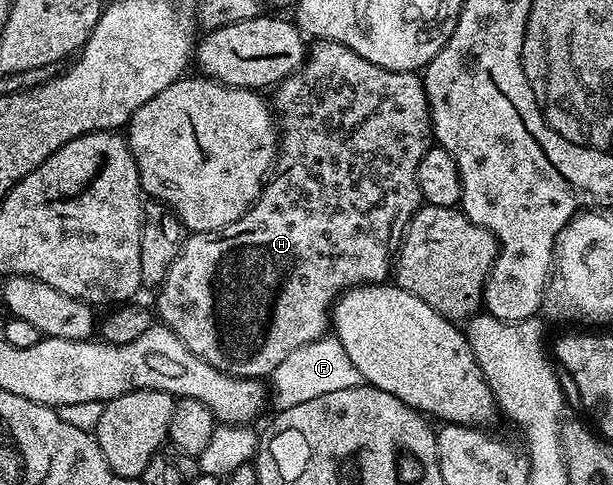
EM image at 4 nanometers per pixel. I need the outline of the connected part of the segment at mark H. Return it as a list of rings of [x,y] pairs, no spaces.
[[[316,40],[315,45],[306,50],[305,60],[299,68],[292,71],[285,80],[274,86],[273,113],[277,118],[279,148],[275,155],[274,166],[264,184],[263,192],[255,204],[247,210],[241,219],[229,223],[212,233],[191,233],[183,242],[183,248],[175,256],[162,285],[158,286],[155,297],[154,312],[158,320],[168,329],[175,332],[205,363],[209,363],[222,373],[234,377],[270,378],[271,373],[285,359],[285,355],[297,351],[297,347],[305,347],[305,343],[313,343],[328,332],[331,324],[331,307],[339,294],[355,285],[373,285],[388,280],[393,269],[393,241],[391,236],[395,229],[402,230],[410,223],[421,204],[417,187],[417,163],[425,155],[432,144],[431,112],[427,106],[427,96],[423,90],[423,79],[418,72],[402,73],[389,71],[385,67],[377,67],[377,63],[369,63],[369,59],[361,59],[357,51],[345,47],[336,41]]]

